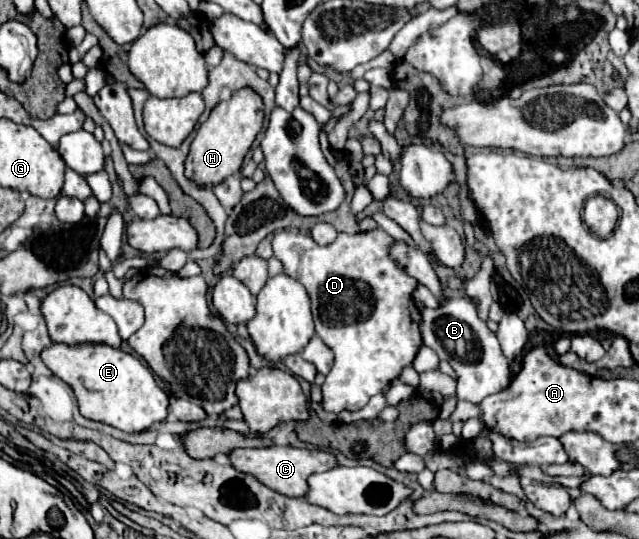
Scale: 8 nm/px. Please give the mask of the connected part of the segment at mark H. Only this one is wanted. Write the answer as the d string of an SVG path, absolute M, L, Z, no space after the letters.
M251 87L235 91L233 97L227 101L219 101L213 107L209 119L199 127L191 143L191 151L185 163L187 177L195 179L199 185L213 187L215 183L223 181L227 175L237 173L251 143L255 141L257 133L263 129L263 121L265 121L263 99Z

